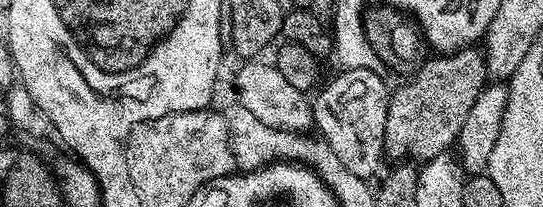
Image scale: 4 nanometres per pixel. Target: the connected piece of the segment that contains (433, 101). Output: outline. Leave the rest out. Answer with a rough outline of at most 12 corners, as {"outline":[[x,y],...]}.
{"outline":[[477,47],[392,90],[385,157],[446,152],[489,78]]}

